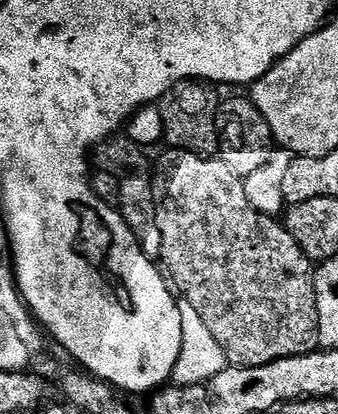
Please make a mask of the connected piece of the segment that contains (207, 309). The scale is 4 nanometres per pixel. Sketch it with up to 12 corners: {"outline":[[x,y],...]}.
{"outline":[[247,95],[219,158],[151,177],[163,271],[229,365],[321,347],[314,261],[241,179],[274,144]]}

